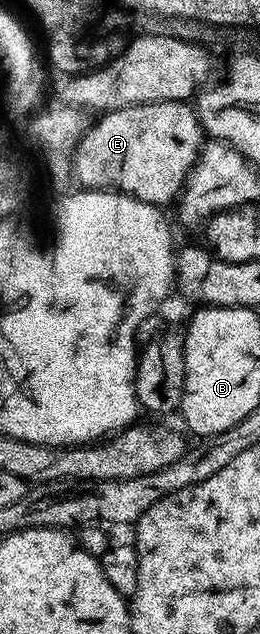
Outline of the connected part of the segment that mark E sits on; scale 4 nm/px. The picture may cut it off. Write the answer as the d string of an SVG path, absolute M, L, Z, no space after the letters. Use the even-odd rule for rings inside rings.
M166 101L152 105L134 105L128 109L113 109L102 114L99 122L92 124L75 148L73 177L87 191L125 193L150 205L167 207L182 193L195 162L205 144L205 130L199 123L196 110L182 101Z

